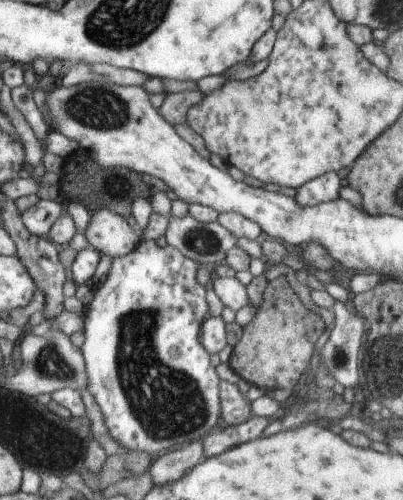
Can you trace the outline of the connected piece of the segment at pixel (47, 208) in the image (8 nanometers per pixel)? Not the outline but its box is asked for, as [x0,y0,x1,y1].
[22,200,61,237]

